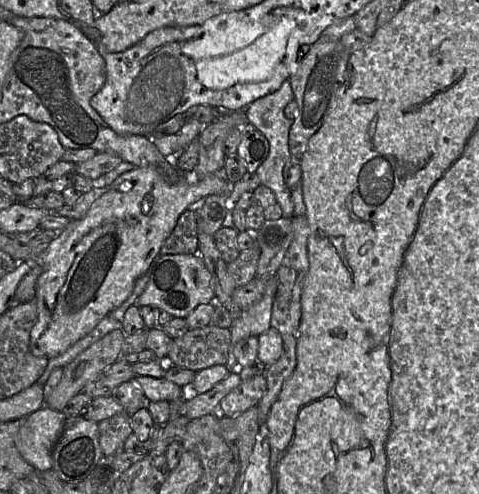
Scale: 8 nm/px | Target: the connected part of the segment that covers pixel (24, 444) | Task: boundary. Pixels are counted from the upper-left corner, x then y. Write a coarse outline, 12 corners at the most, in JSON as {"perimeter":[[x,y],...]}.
{"perimeter":[[43,405],[22,420],[21,456],[53,470],[52,451],[65,426],[62,411]]}

